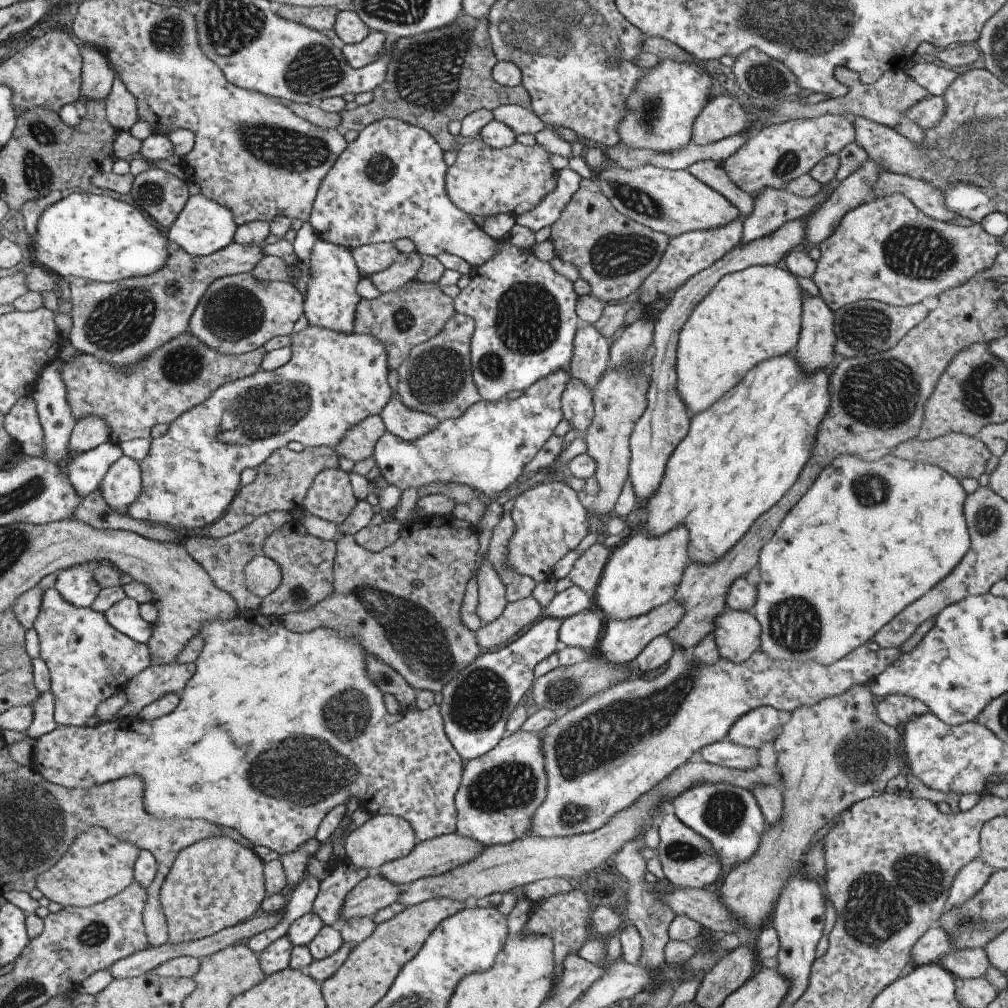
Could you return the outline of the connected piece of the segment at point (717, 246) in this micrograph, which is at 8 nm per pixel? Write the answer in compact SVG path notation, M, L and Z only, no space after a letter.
M739 216L724 227L708 229L707 231L691 231L690 233L683 233L671 238L659 259L658 265L636 288L635 291L639 292L639 301L645 306L655 302L661 295L667 291L679 288L688 278L691 278L700 270L711 266L713 262L719 260L729 249L736 247L736 244L742 238L742 220L743 217Z

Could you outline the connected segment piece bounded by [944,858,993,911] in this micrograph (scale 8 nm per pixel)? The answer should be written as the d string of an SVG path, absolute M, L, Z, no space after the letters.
M978 858L961 867L952 880L952 885L944 904L944 911L948 911L953 907L960 907L967 899L970 899L981 888L981 885L984 884L992 872L992 868Z

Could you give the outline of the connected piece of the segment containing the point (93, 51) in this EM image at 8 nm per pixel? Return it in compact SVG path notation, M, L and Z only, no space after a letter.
M83 43L79 48L82 58L80 87L78 96L81 96L86 107L89 101L105 101L113 82L114 72L104 53L91 43Z

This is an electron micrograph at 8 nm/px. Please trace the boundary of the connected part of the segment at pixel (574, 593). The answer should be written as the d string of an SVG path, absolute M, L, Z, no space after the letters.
M577 586L553 595L549 604L542 608L541 618L545 619L564 619L568 616L582 613L589 608L589 592L582 592Z

